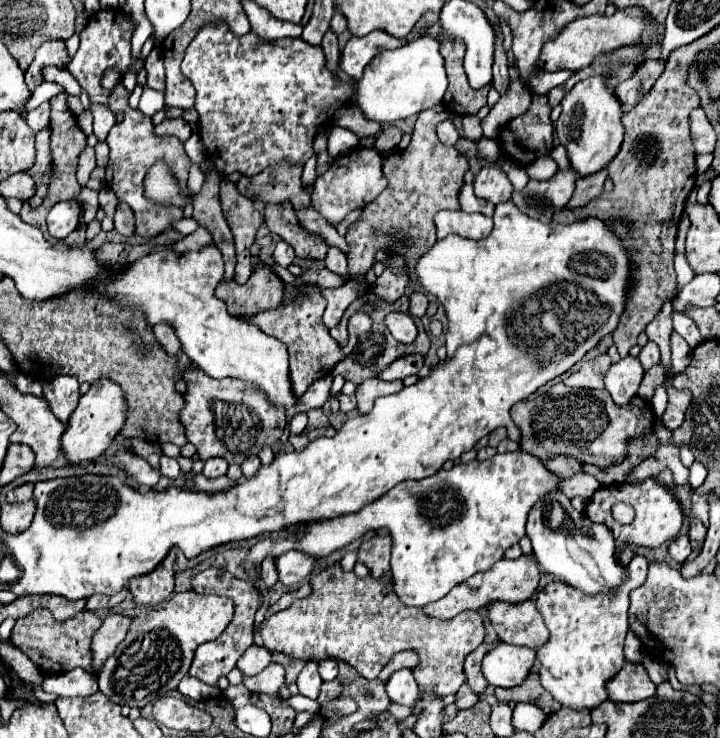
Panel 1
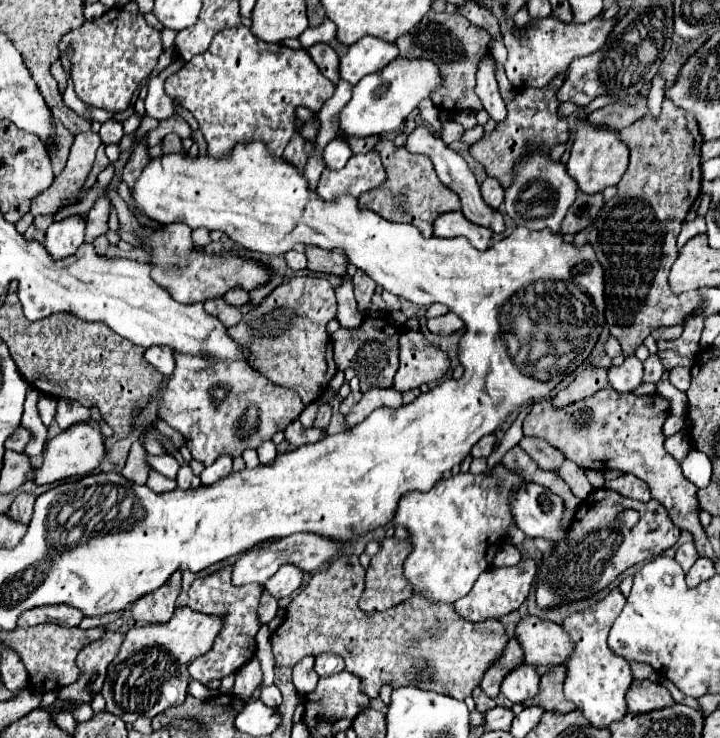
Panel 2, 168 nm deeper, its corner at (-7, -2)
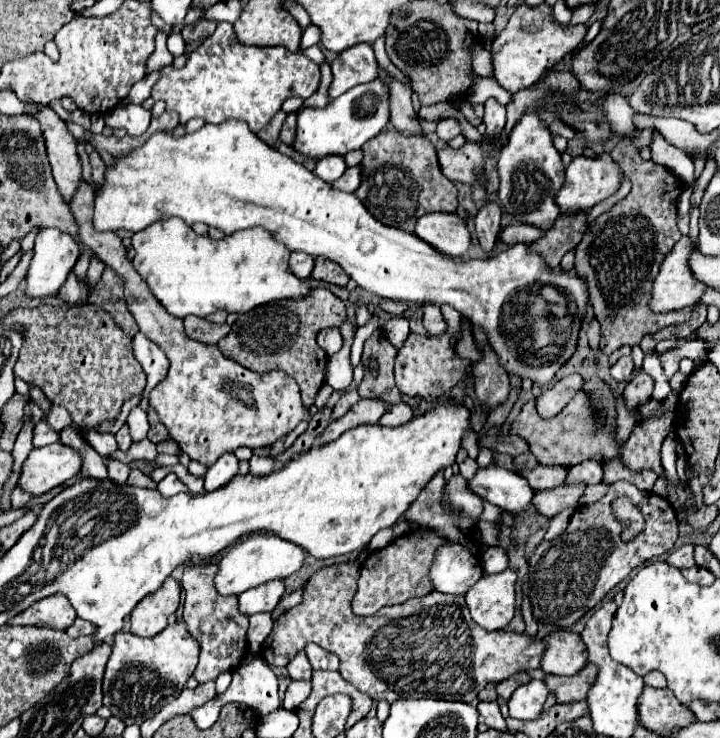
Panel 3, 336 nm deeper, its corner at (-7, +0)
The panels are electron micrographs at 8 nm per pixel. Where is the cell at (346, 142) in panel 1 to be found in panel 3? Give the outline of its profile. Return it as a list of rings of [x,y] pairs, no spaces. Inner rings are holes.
[[[338,155],[322,157],[322,159],[318,161],[318,165],[316,165],[316,175],[318,175],[320,179],[324,179],[326,183],[336,181],[344,171],[346,171],[344,157],[338,157]]]

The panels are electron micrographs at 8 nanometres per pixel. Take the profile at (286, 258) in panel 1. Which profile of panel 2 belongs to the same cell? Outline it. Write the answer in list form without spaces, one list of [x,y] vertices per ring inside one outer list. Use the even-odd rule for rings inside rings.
[[[288,251],[284,257],[286,257],[288,267],[292,271],[300,271],[300,269],[306,269],[308,267],[308,259],[306,259],[304,251]]]

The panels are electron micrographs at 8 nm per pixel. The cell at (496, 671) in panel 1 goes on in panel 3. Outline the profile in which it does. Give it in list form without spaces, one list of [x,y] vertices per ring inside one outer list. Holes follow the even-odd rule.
[[[532,679],[530,683],[520,685],[508,701],[510,717],[516,717],[516,719],[538,717],[538,713],[542,713],[542,705],[544,705],[546,697],[548,697],[548,689],[546,689],[544,681]]]

